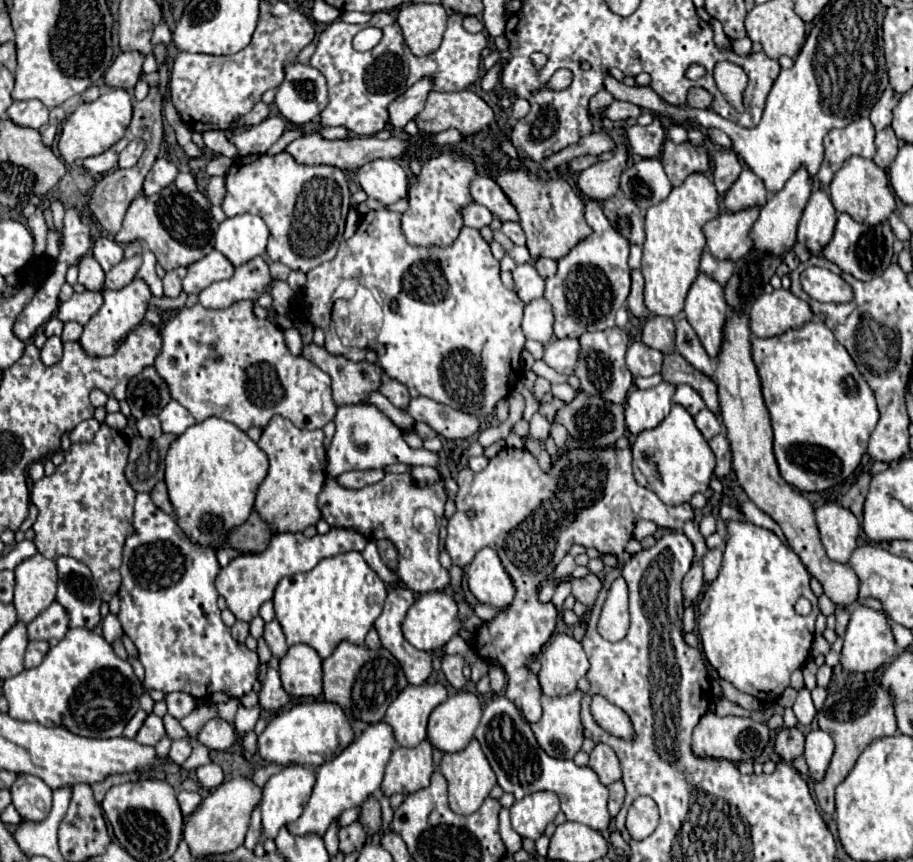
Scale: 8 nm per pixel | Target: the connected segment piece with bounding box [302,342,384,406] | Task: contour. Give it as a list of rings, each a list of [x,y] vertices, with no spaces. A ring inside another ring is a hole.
[[[314,342],[306,344],[302,354],[332,378],[332,396],[336,406],[368,402],[370,394],[382,384],[384,370],[378,364],[352,362],[344,356],[332,356],[324,346]]]

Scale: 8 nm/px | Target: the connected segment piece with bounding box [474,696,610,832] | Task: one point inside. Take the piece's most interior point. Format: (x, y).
(522, 767)

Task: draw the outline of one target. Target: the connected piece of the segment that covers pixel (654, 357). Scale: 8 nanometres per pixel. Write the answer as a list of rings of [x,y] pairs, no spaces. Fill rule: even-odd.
[[[632,342],[626,352],[626,366],[634,378],[658,374],[662,370],[662,360],[664,360],[662,352],[648,348],[642,342]]]

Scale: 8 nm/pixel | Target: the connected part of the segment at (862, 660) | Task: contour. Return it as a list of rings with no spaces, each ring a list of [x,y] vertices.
[[[858,604],[852,610],[848,630],[844,634],[844,648],[842,648],[842,666],[844,670],[854,670],[854,672],[874,672],[880,666],[888,664],[896,652],[896,642],[894,634],[890,630],[888,618],[882,610],[874,610],[870,606]]]

